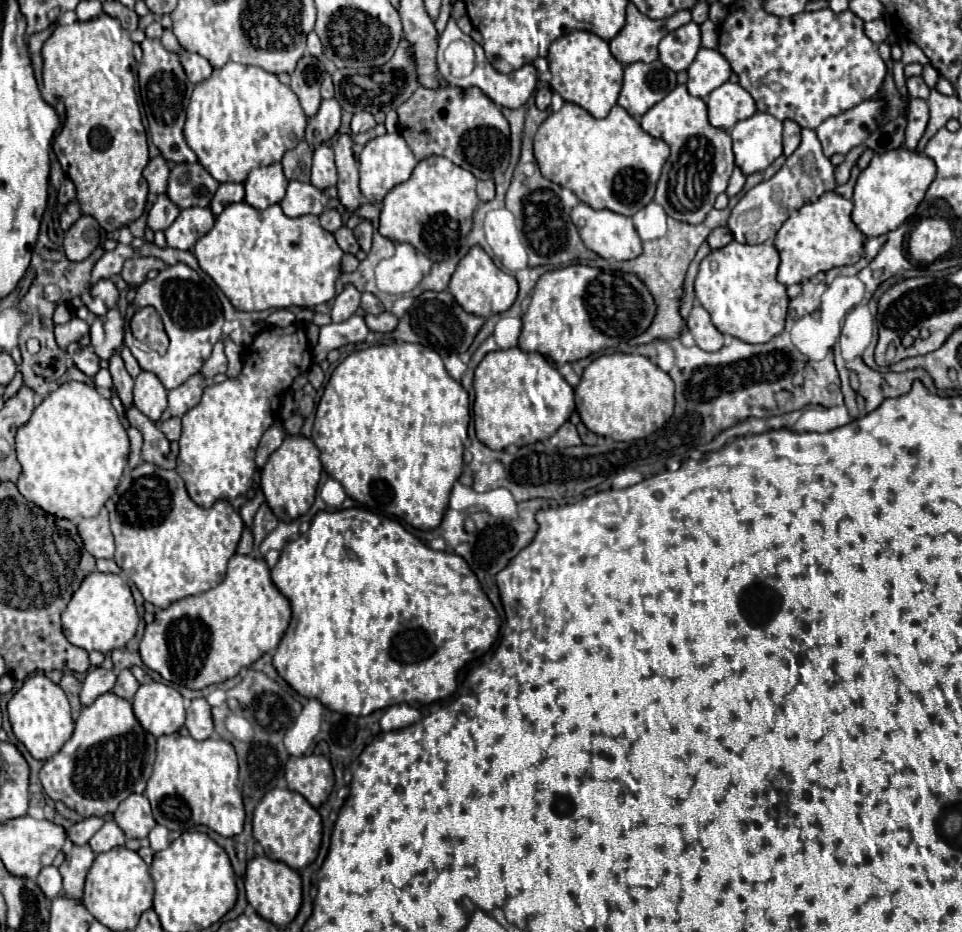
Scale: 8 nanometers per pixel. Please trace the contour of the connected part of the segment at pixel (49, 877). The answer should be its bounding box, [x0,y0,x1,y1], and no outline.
[37,866,61,900]

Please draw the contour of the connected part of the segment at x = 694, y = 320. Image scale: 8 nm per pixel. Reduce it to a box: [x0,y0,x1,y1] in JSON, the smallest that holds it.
[687,304,725,352]

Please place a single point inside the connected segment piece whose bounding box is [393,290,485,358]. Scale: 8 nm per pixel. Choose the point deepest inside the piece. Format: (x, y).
(436, 320)

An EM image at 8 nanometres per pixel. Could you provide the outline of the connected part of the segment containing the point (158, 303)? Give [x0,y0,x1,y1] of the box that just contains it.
[133,262,223,390]

